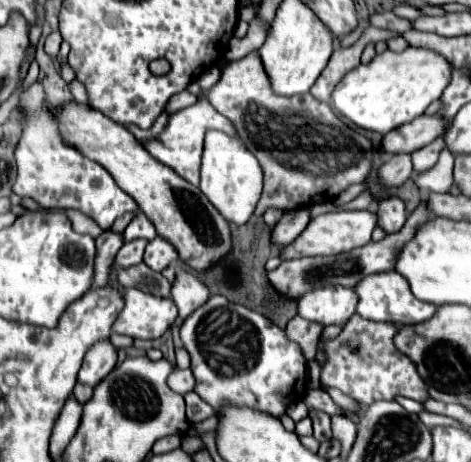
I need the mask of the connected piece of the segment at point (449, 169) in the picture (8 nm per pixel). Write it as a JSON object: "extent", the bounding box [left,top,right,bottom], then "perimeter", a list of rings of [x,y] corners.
{"extent":[412,147,454,192],"perimeter":[[[445,147],[440,153],[439,160],[428,172],[414,172],[412,180],[422,192],[448,192],[453,184],[454,156]]]}

